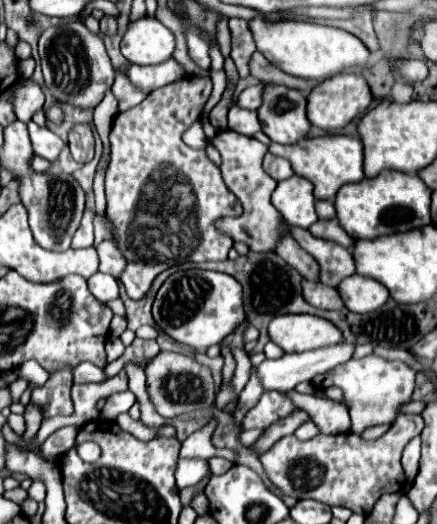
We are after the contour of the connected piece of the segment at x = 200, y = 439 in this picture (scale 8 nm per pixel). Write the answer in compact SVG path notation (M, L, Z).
M210 421L210 425L204 425L190 437L186 437L182 441L180 459L210 459L210 457L219 456L235 463L238 458L236 451L228 448L218 449L210 443L212 429L214 429L214 421Z

